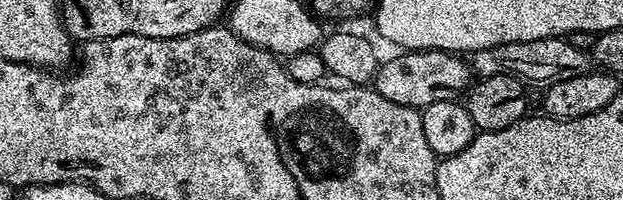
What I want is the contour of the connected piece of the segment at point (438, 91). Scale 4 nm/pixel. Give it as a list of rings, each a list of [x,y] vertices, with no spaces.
[[[407,50],[398,52],[395,58],[381,63],[374,73],[372,89],[392,104],[404,104],[421,111],[428,104],[440,104],[440,100],[455,101],[465,95],[472,85],[472,66],[465,57],[449,50]]]

